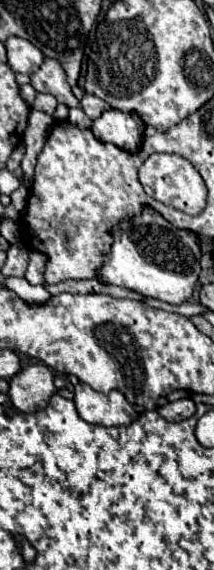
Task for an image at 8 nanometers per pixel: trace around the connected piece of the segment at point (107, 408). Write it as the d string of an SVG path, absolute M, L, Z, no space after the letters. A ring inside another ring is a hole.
M82 382L74 388L74 404L82 420L100 426L126 426L138 416L122 392L112 390L110 394L102 394Z

